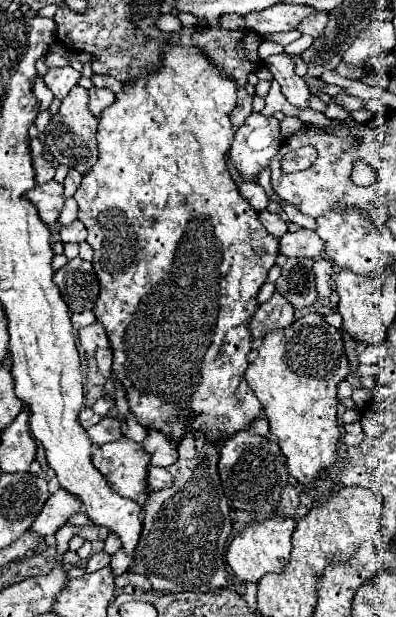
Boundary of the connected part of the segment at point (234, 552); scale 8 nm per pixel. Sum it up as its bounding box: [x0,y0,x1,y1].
[227,518,295,582]

